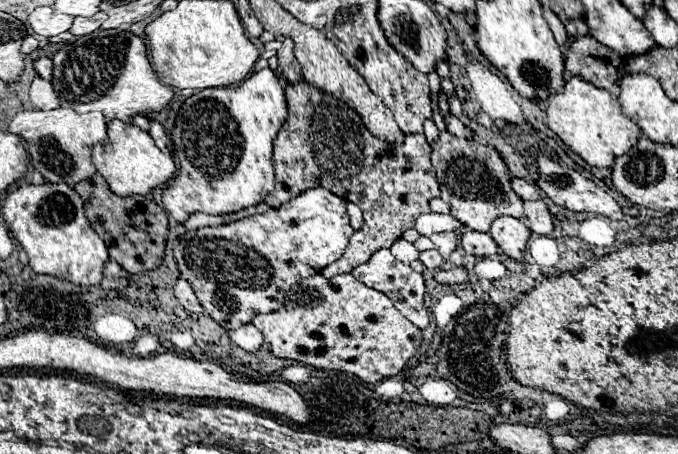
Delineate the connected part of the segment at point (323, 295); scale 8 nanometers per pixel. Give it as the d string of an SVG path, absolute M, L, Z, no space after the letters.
M318 272L310 278L304 278L288 290L280 310L258 314L252 324L262 332L274 356L298 360L314 368L350 372L368 384L378 384L384 378L396 376L422 344L422 332L394 308L392 300L374 288L364 286L352 274L326 278Z

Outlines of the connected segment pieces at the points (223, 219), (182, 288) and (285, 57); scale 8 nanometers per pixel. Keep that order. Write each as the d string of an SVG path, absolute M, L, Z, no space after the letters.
M192 214L184 226L188 230L196 230L196 228L202 228L202 226L222 226L222 224L228 224L228 222L234 222L234 216L212 216L212 214Z
M178 278L178 280L176 280L174 294L176 294L178 302L180 302L180 304L182 304L182 306L184 306L188 312L192 312L192 314L198 314L198 316L202 316L202 314L204 314L202 306L198 304L198 298L196 298L194 290L190 288L190 284L188 284L184 278Z
M290 38L282 40L282 48L278 50L278 64L280 64L280 72L288 82L300 82L302 80L302 70L300 64L294 56L294 42Z

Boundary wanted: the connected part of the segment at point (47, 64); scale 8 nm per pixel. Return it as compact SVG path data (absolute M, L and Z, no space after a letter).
M46 56L38 58L38 60L34 62L34 70L36 70L36 74L38 74L40 78L50 80L50 78L52 78L52 60L46 58Z

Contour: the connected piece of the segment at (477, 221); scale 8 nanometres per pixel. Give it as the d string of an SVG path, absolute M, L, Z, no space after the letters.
M442 132L440 140L432 144L432 166L440 184L440 198L450 204L450 214L466 228L476 232L488 232L490 224L500 216L524 218L520 196L510 188L512 176L500 152L492 146L478 144L476 140L456 138L450 132Z

